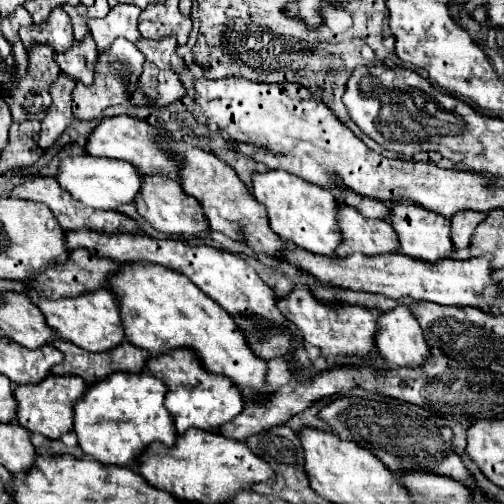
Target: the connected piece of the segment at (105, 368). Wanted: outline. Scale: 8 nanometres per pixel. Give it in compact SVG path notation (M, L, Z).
M54 340L54 346L64 354L64 360L52 368L52 374L74 374L84 378L88 384L96 384L112 374L112 366L106 352L92 354L66 340Z

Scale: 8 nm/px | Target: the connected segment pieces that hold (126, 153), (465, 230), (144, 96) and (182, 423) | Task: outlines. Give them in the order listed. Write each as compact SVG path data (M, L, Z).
M124 114L108 116L100 122L100 126L96 126L92 130L92 134L86 140L84 152L92 154L92 156L104 156L104 158L116 158L116 160L130 162L136 170L140 170L140 174L166 174L168 176L178 170L178 162L176 162L176 158L166 154L162 148L158 148L158 144L152 140L154 136L170 136L170 134L160 128L154 128L138 118L130 118Z
M458 212L452 220L452 244L456 244L456 250L468 248L470 238L476 230L476 226L484 220L484 212Z
M174 36L160 38L160 40L142 38L140 42L136 42L136 48L146 56L146 62L144 62L144 72L140 76L138 88L130 98L132 104L138 104L138 106L142 106L142 104L162 104L162 106L166 106L166 104L180 100L186 94L186 88L182 86L178 74L186 66L184 66L184 60L176 52L176 38Z
M176 348L168 352L168 356L150 356L146 368L168 386L168 394L164 406L174 418L178 434L184 434L188 428L200 430L218 430L224 422L238 416L244 408L242 392L228 380L226 376L212 376L200 368L200 360L196 360L196 352L188 352L188 348Z

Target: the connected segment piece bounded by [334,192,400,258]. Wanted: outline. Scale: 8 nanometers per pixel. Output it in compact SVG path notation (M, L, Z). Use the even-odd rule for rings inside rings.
M334 192L334 194L338 200L336 218L338 218L340 234L342 234L342 242L334 252L336 256L344 258L344 256L350 256L352 252L362 252L362 254L374 256L374 254L398 250L398 246L400 246L398 236L388 220L364 218L364 216L360 216L360 212L356 212L356 208L344 204L342 196L338 192Z

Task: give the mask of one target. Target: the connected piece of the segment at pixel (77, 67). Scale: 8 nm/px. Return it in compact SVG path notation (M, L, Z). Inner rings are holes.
M88 34L82 42L74 42L68 50L56 52L56 62L70 78L84 82L86 86L92 84L94 78L94 64L96 64L96 42Z

